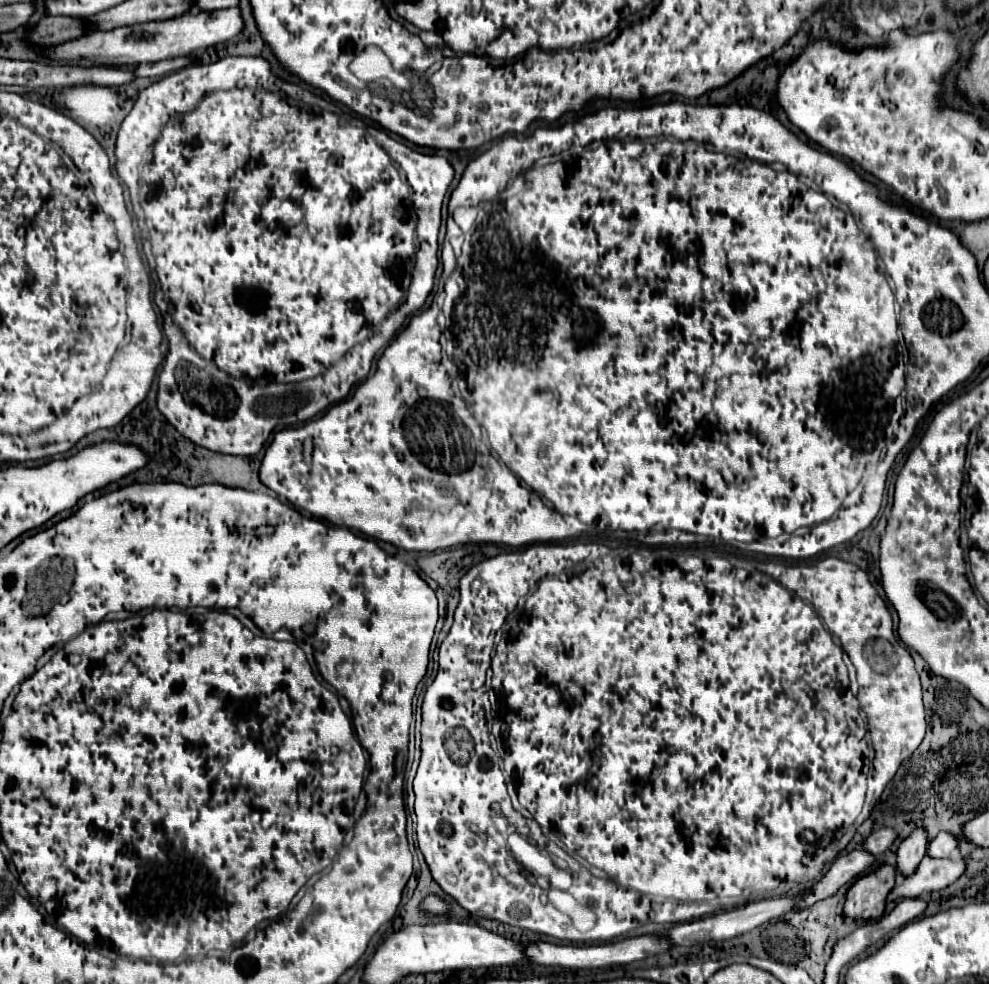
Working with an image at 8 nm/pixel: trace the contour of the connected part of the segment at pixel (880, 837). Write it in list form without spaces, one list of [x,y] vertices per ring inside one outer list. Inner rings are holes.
[[[880,828],[880,830],[872,832],[872,834],[864,840],[864,846],[862,846],[862,848],[870,850],[872,854],[878,856],[878,854],[886,852],[886,850],[894,844],[896,838],[898,838],[898,832],[896,832],[894,828]]]

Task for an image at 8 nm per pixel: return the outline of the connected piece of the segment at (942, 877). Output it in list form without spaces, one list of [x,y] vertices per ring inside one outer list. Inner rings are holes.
[[[924,856],[910,878],[900,880],[894,892],[904,898],[916,898],[926,892],[936,892],[956,882],[966,872],[964,858],[932,858]]]

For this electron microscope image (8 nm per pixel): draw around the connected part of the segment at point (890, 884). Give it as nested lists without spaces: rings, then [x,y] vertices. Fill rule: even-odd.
[[[882,864],[858,878],[846,892],[842,916],[852,920],[878,920],[886,910],[886,896],[896,884],[896,868]]]

